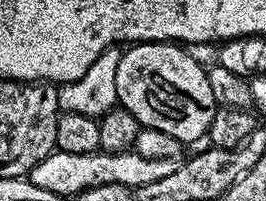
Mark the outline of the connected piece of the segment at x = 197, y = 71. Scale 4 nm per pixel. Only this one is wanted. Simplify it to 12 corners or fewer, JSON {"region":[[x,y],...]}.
{"region":[[134,43],[117,104],[189,143],[214,112],[206,69],[178,43]]}

